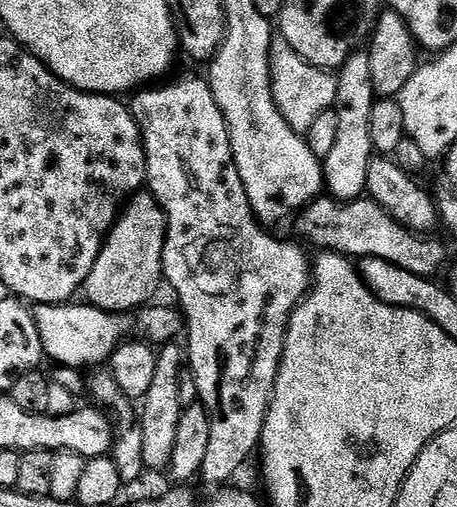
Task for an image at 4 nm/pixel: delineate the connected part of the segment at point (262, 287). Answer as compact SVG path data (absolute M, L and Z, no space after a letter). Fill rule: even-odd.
M182 75L179 79L171 78L171 83L163 82L162 88L158 85L150 85L145 89L133 92L128 106L136 125L142 134L142 144L146 153L146 182L150 194L156 197L160 209L166 214L166 244L164 245L164 257L162 269L165 282L170 283L172 290L178 294L177 302L184 316L184 340L188 348L188 370L195 375L199 390L198 402L202 404L208 413L208 421L212 425L212 434L208 440L208 453L204 457L202 466L201 482L206 482L210 489L218 489L229 484L230 479L250 459L250 454L259 450L262 442L262 430L266 424L266 414L270 411L270 399L274 396L274 386L278 380L278 366L282 364L282 354L286 344L286 330L290 324L292 313L298 308L299 303L306 298L312 287L312 259L306 256L306 251L298 243L289 243L286 239L273 239L267 228L263 226L254 210L244 189L244 181L240 181L240 173L234 164L234 154L230 144L230 134L224 113L220 113L220 105L210 92L209 82L198 75Z

